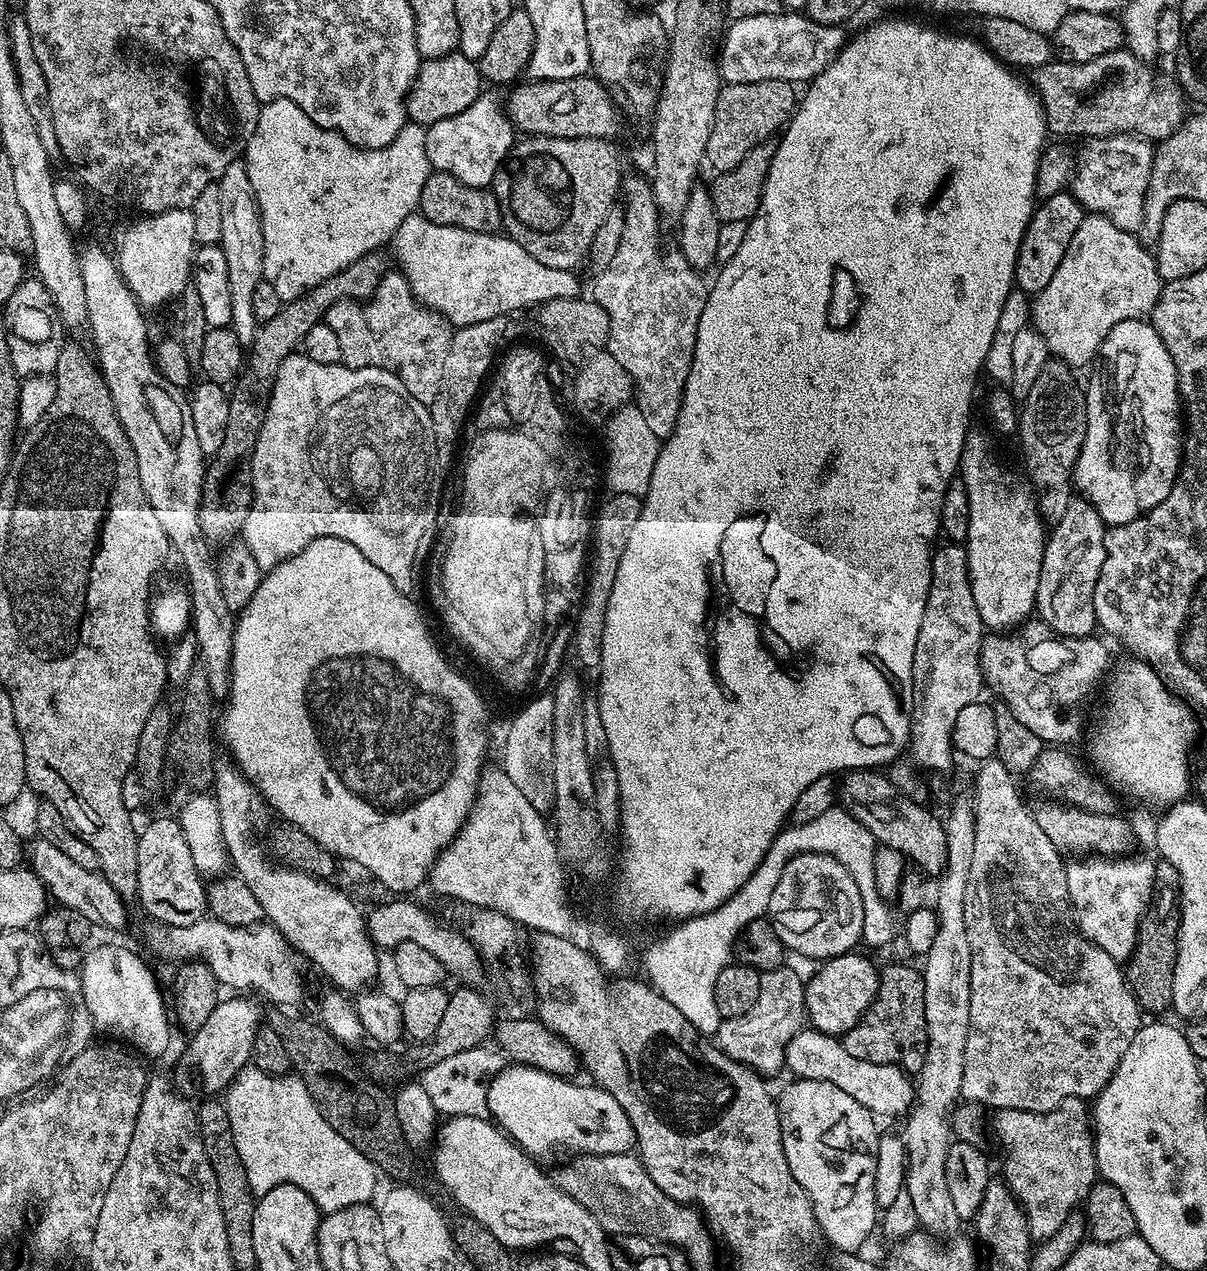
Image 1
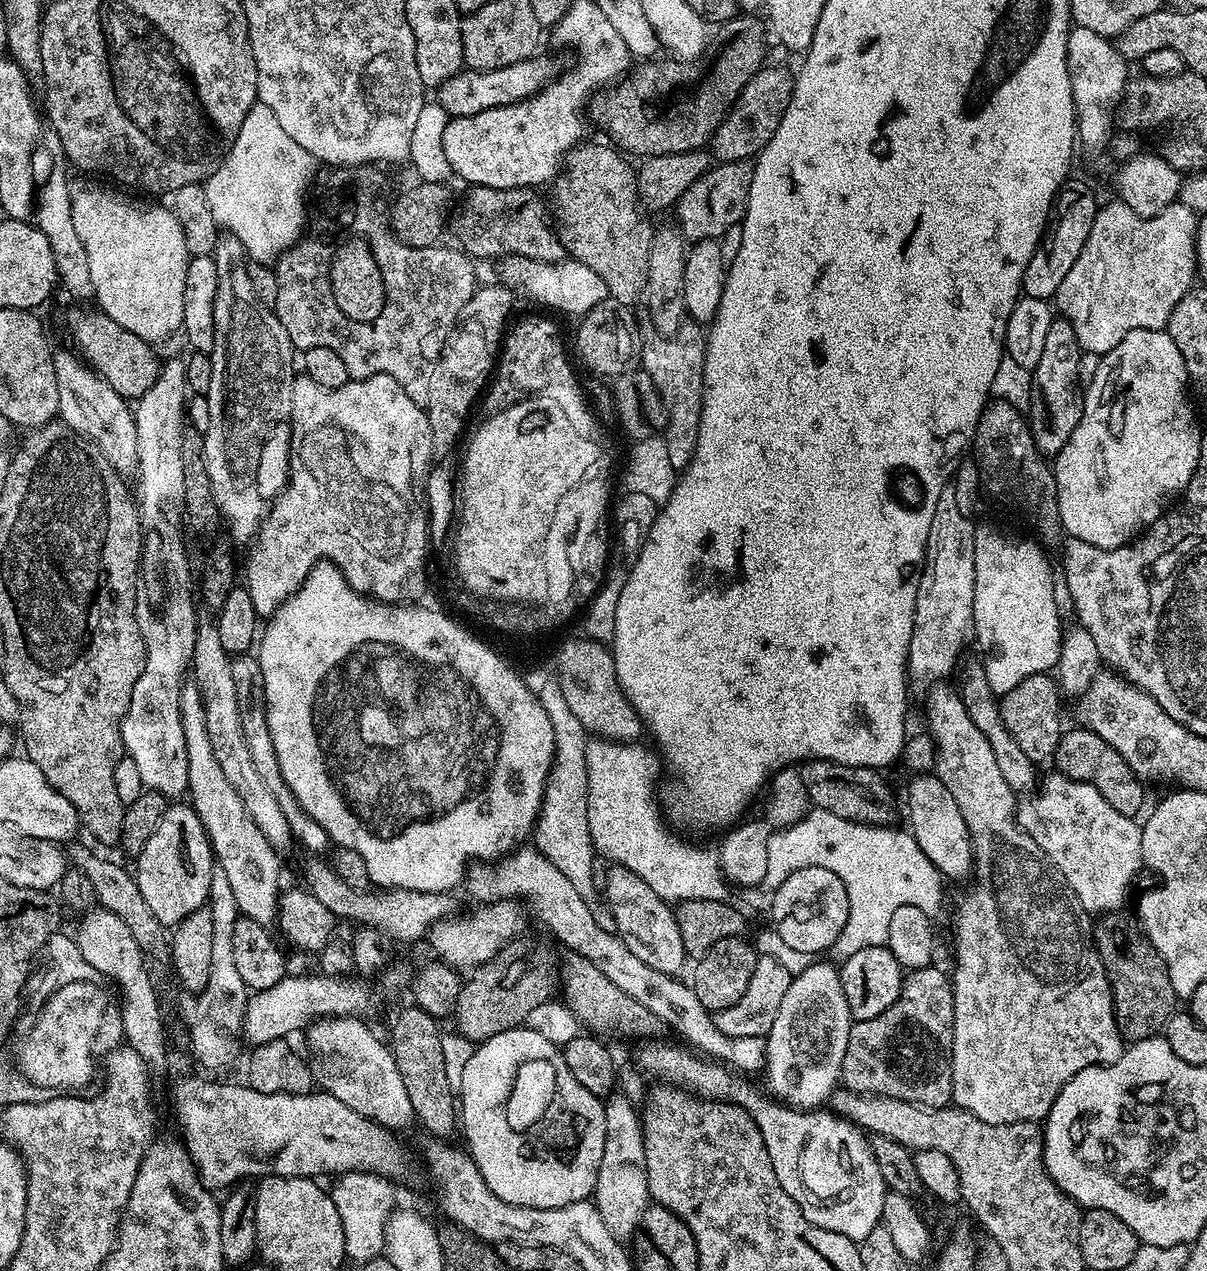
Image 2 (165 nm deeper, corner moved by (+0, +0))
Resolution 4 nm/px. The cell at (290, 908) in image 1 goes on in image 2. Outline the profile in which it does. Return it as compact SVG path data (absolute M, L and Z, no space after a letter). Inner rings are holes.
M204 614L197 617L196 634L194 644L194 654L192 655L191 669L195 677L194 683L202 694L204 699L204 709L206 710L206 734L210 738L210 746L214 750L214 758L218 760L218 766L222 766L222 774L226 774L226 782L234 786L238 792L244 808L248 812L248 819L254 822L266 838L266 842L277 850L293 847L294 837L290 828L290 822L286 822L286 814L282 814L278 802L270 795L270 790L266 790L266 785L262 783L262 778L258 778L257 772L254 771L254 765L250 763L250 750L246 747L246 740L242 738L242 721L238 718L238 698L235 697L234 678L230 672L231 657L228 652L224 651L222 642L219 641L219 635L215 621Z

